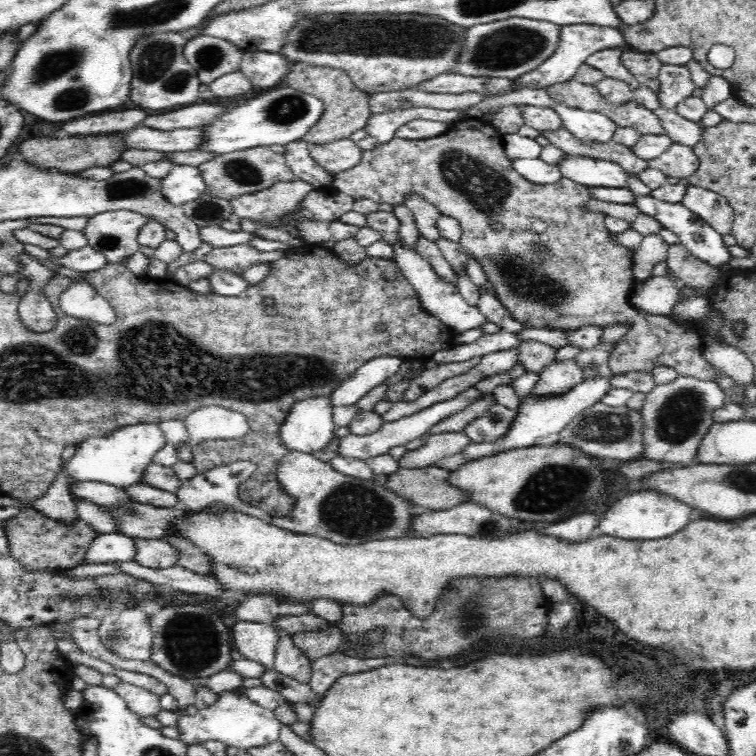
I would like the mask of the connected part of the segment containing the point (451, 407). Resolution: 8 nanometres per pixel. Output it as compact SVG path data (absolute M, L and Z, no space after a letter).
M470 387L459 392L454 398L437 402L414 414L399 418L398 420L385 422L378 430L370 434L356 435L350 433L340 438L339 455L350 458L368 459L387 454L392 448L396 448L396 446L405 446L408 442L411 442L410 440L414 440L414 438L418 438L428 433L432 426L438 424L438 422L442 422L444 418L448 418L448 416L452 416L452 414L456 414L456 412L467 409L482 395L483 394L475 387Z

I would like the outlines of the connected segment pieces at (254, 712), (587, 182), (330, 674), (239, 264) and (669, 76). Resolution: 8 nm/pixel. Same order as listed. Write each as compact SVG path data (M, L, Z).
M241 688L222 692L212 706L200 709L195 716L182 715L178 721L180 741L186 745L200 743L205 740L219 740L231 747L240 750L248 750L254 747L261 747L265 744L277 741L283 726L272 710L264 708L254 701L249 700Z
M568 154L556 166L564 178L586 187L628 188L628 175L616 162Z
M342 653L330 654L312 663L309 686L315 694L323 696L338 678L343 678L346 674L375 670L384 664L386 660L382 656L364 659L362 656L354 658Z
M240 244L239 246L230 246L227 248L214 248L203 259L215 269L241 273L249 266L256 266L258 263L271 264L275 260L283 258L286 251L279 249L260 252L249 246L249 244Z
M662 65L658 79L660 79L658 99L666 109L674 109L679 102L692 96L692 91L697 87L690 69L684 65Z

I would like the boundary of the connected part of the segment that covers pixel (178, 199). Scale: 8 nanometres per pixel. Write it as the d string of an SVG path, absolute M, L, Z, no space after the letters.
M174 165L162 180L162 195L174 206L182 207L207 194L208 188L198 167Z

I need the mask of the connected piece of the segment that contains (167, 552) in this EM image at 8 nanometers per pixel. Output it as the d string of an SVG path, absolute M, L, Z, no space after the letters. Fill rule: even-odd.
M166 538L134 539L135 561L148 568L165 569L175 565L179 552Z

